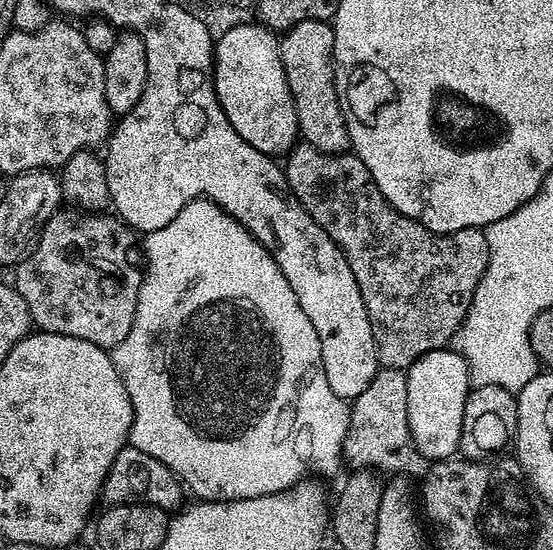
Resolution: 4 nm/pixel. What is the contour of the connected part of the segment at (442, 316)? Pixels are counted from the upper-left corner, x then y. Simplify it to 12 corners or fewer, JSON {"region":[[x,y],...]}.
{"region":[[294,145],[289,191],[335,240],[378,363],[448,347],[484,229],[431,232],[352,152]]}

